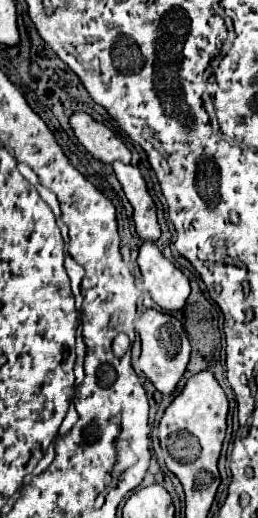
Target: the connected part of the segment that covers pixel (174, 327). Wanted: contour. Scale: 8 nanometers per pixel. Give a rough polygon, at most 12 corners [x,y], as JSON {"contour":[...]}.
{"contour":[[146,309],[142,373],[170,395],[190,359],[180,319]]}

